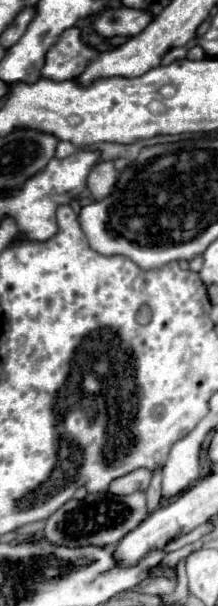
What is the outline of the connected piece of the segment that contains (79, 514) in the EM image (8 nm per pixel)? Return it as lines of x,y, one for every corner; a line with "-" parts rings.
111,492
87,494
83,500
71,498
53,516
45,520
43,536
57,546
81,548
81,546
115,546
127,532
137,528
145,516
149,516
145,492
133,492
129,496
115,496

